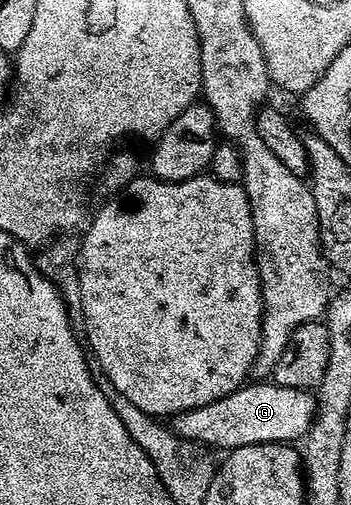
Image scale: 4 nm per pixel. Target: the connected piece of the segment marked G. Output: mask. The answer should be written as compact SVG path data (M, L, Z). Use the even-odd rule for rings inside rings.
M248 382L206 406L171 417L170 427L184 440L207 444L212 450L231 450L255 444L299 441L307 434L315 416L316 398L311 391L278 386L274 382Z

